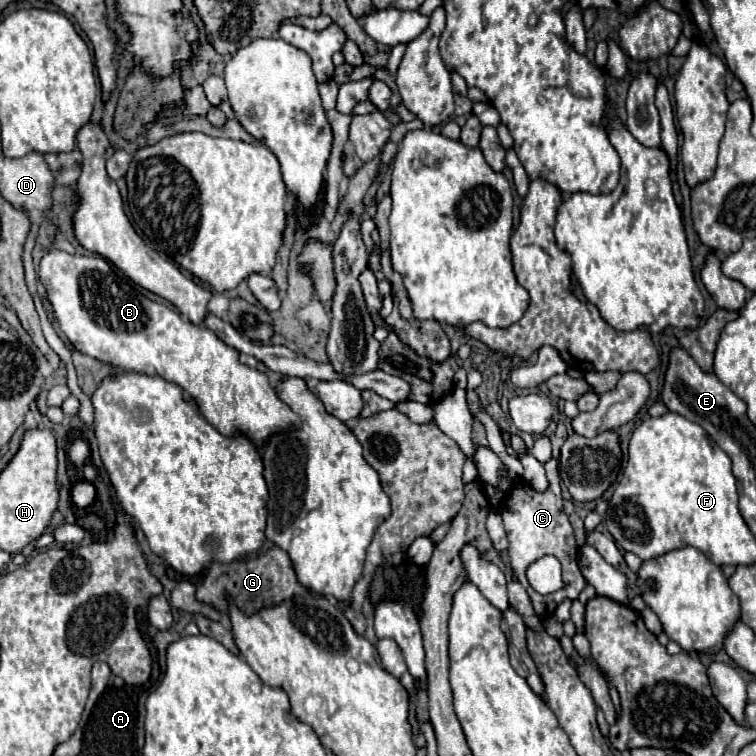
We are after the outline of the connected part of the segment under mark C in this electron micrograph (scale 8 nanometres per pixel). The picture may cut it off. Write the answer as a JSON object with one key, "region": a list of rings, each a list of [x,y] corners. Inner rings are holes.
{"region":[[[550,458],[546,464],[546,476],[548,476],[548,488],[544,492],[534,490],[528,482],[518,482],[520,488],[524,490],[524,498],[522,500],[514,500],[514,504],[504,504],[502,506],[502,518],[504,518],[504,528],[508,532],[508,554],[510,554],[510,564],[512,570],[518,578],[518,582],[526,588],[526,592],[532,598],[534,610],[540,618],[548,618],[550,614],[554,614],[556,606],[562,600],[576,600],[580,596],[580,592],[586,588],[586,580],[578,568],[578,544],[574,540],[574,532],[572,532],[572,524],[562,508],[562,490],[560,490],[560,476],[558,476],[558,458]],[[552,554],[560,560],[562,564],[562,578],[564,578],[564,586],[560,590],[556,590],[550,596],[542,596],[536,590],[530,588],[528,580],[526,580],[526,568],[530,562],[534,562],[540,556]]]}

